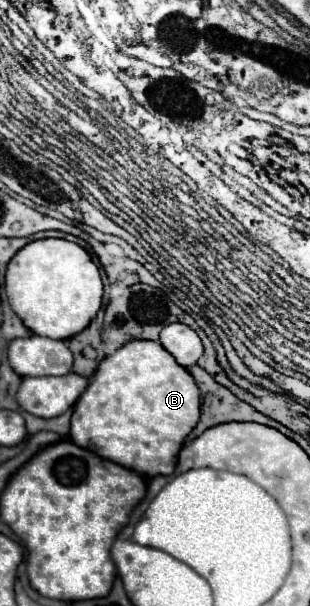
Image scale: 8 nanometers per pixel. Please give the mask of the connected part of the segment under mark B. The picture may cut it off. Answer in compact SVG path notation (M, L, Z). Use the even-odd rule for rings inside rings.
M132 340L100 362L98 370L90 378L88 388L74 404L70 436L78 446L84 446L112 462L120 462L120 466L128 466L142 476L172 476L182 442L192 432L198 418L200 390L192 374L184 366L180 366L172 358L172 354L168 354L168 350L160 346L160 342Z

